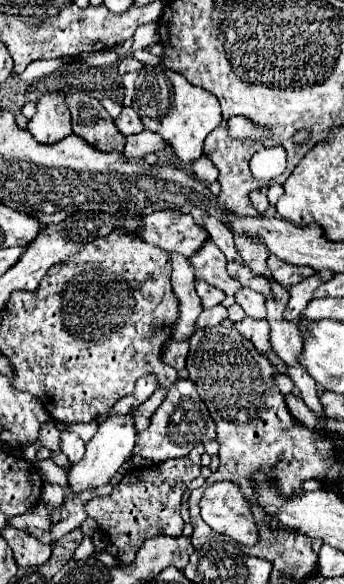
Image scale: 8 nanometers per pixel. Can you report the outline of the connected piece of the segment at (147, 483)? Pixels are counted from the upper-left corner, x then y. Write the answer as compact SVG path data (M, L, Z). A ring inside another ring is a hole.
M195 446L187 456L165 460L163 464L153 464L147 468L135 468L123 476L123 480L113 488L109 498L93 498L85 510L91 518L97 520L99 528L109 536L109 542L119 548L117 558L123 556L123 566L135 560L137 550L147 538L157 534L179 536L183 530L183 520L179 516L181 496L185 488L201 476L201 456L205 448ZM127 562L127 564L125 564Z

